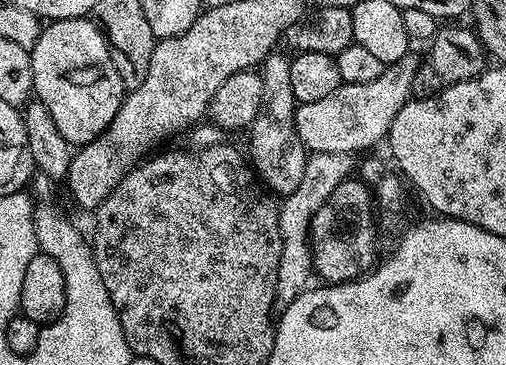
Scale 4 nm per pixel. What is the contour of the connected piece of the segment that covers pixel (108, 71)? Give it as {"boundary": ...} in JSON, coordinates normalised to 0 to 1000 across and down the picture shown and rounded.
{"boundary":[[[172,47],[162,52],[113,52],[95,60],[73,101],[73,123],[61,137],[65,167],[65,260],[85,282],[115,370],[140,397],[180,392],[223,332],[231,299],[243,285],[247,241],[231,189],[223,189],[223,156],[215,156],[211,115],[196,74]]]}

